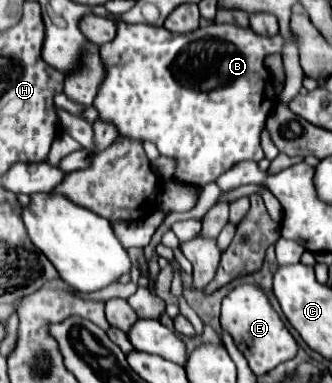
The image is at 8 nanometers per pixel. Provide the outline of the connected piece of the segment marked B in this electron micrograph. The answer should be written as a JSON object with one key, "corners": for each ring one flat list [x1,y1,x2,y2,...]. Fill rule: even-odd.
{"corners":[[119,21,117,23,117,37,107,43,101,45,99,55,101,61,105,65,105,79,99,85,99,91,95,95,93,107,99,113,99,119,105,123,111,123,113,127,117,127,121,137,129,137,129,139,137,139,137,141,151,141,161,155,171,157,177,161,177,171,175,171,175,179,179,179,181,183,189,183,189,185,207,185,213,183,221,173,225,173,227,169,231,169,235,163,251,159,251,161,261,161,263,159,263,149,261,149,261,131,265,129,265,119,269,117,269,113,273,111,273,105,277,103,277,93,275,87,271,83,269,71,265,69,263,61,267,55,273,53,281,53,285,47,287,39,277,33,273,37,265,37,265,35,257,35,251,27,241,27,241,25,231,25,231,23,211,23,205,27,199,27,191,33,171,33,165,27,153,27,153,25,129,25]]}

